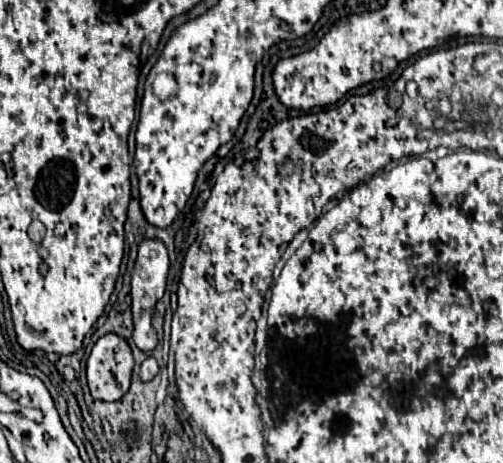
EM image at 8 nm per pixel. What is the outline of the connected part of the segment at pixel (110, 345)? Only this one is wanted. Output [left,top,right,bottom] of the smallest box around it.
[86,335,133,401]

